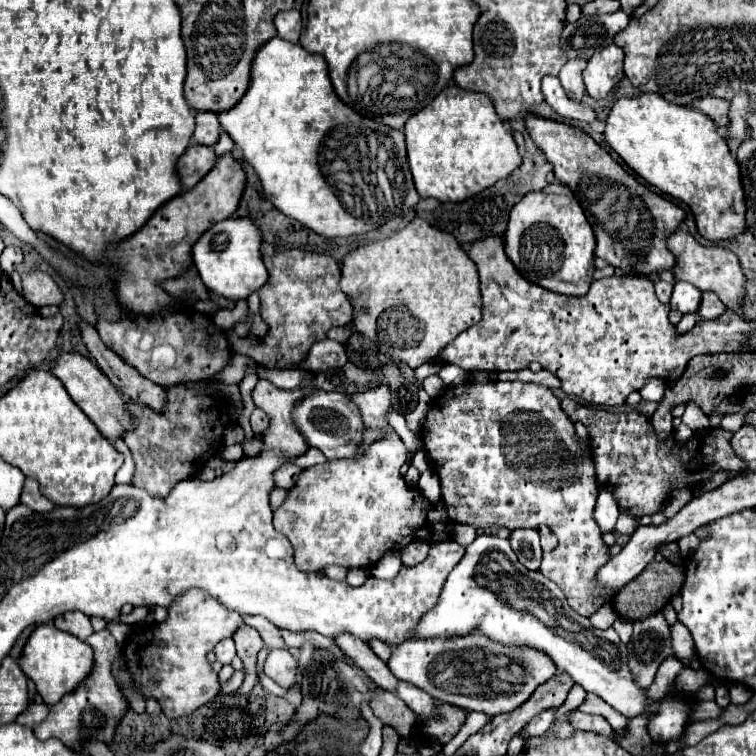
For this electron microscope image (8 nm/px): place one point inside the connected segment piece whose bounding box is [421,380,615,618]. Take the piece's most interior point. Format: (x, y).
(506, 454)

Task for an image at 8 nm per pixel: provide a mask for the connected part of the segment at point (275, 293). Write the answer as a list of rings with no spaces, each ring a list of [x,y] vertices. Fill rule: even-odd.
[[[287,250],[287,252],[279,252],[271,258],[273,262],[269,262],[269,280],[267,284],[259,290],[259,298],[261,298],[261,318],[267,322],[267,334],[263,338],[255,338],[249,340],[249,356],[265,366],[265,368],[293,368],[295,364],[303,362],[305,352],[309,352],[309,348],[313,346],[313,342],[323,340],[325,332],[333,326],[345,326],[351,318],[353,318],[353,310],[349,304],[349,298],[345,296],[345,292],[339,288],[339,278],[341,278],[341,270],[339,264],[331,258],[331,256],[323,256],[323,254],[315,254],[315,252],[303,252],[303,250]]]

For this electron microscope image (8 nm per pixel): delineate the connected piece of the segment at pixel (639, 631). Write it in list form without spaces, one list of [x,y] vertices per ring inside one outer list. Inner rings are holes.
[[[663,612],[635,622],[627,648],[631,672],[639,680],[639,686],[649,688],[661,662],[669,656],[675,656],[671,648],[671,630]]]

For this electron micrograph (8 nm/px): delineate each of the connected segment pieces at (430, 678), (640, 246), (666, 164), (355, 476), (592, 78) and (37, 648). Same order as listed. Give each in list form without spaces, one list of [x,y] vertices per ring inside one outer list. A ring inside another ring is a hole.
[[[479,628],[465,636],[407,640],[393,648],[389,668],[399,680],[415,684],[439,702],[467,712],[485,712],[489,716],[515,710],[541,684],[557,674],[555,662],[543,650],[531,646],[509,648],[505,644],[491,642]]]
[[[535,114],[525,116],[525,128],[553,164],[557,180],[569,186],[581,204],[597,238],[595,256],[627,274],[649,274],[673,268],[673,254],[667,250],[665,242],[683,222],[685,214],[679,206],[639,184],[635,176],[617,164],[581,128]]]
[[[641,94],[637,98],[619,98],[611,108],[605,124],[607,124],[603,132],[605,142],[625,160],[625,164],[631,170],[635,170],[649,184],[657,186],[661,192],[677,200],[683,200],[693,210],[697,230],[705,240],[711,242],[733,240],[735,236],[747,230],[745,222],[747,206],[743,198],[739,164],[731,156],[725,138],[719,134],[715,122],[711,122],[709,116],[697,112],[695,108],[685,108],[665,102],[665,98],[659,98],[659,94]]]
[[[379,386],[363,394],[353,394],[351,400],[359,406],[365,428],[389,428],[389,434],[383,440],[373,442],[365,452],[365,456],[359,458],[359,462],[333,460],[329,464],[303,470],[297,484],[291,488],[287,500],[283,502],[283,506],[275,510],[273,526],[277,532],[287,536],[289,542],[293,544],[295,564],[303,572],[315,572],[327,564],[339,564],[345,568],[373,568],[383,554],[391,550],[403,550],[413,540],[421,540],[421,542],[427,540],[429,544],[435,544],[435,542],[453,538],[451,534],[453,522],[445,518],[437,510],[437,506],[431,504],[427,498],[423,498],[419,492],[409,490],[409,486],[405,484],[399,472],[399,468],[407,462],[407,448],[387,422],[387,410],[391,408],[389,388]]]
[[[615,44],[603,48],[589,58],[583,72],[587,94],[595,100],[605,98],[623,80],[623,50]]]
[[[43,624],[31,632],[29,640],[23,646],[19,664],[21,664],[21,670],[27,674],[27,678],[31,678],[35,682],[37,692],[43,698],[43,702],[53,706],[87,678],[91,664],[93,664],[93,650],[83,640],[79,640],[55,626]]]

